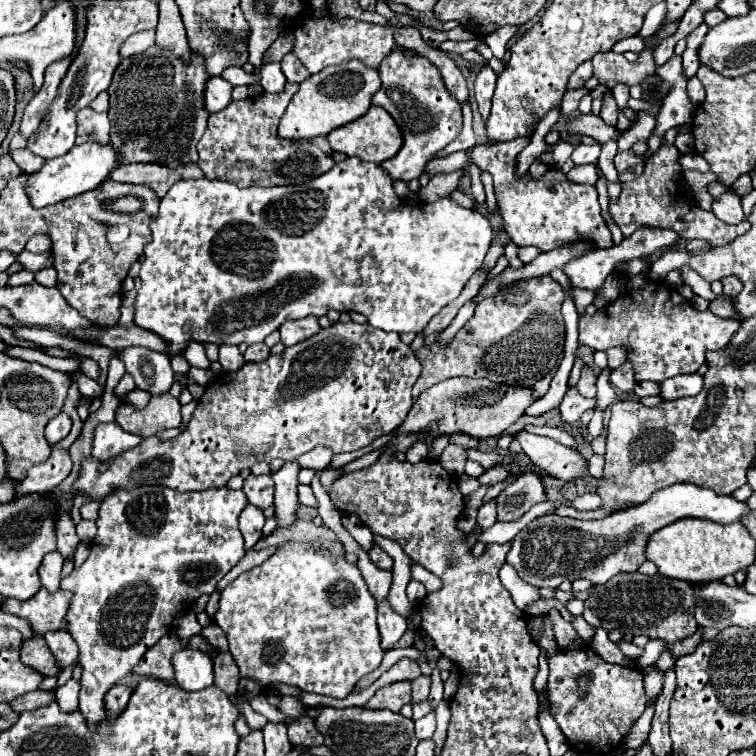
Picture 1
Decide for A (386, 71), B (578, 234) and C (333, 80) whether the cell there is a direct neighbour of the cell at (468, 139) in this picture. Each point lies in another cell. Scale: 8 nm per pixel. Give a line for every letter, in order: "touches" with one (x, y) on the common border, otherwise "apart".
A: touches (456, 136)
B: touches (454, 152)
C: apart

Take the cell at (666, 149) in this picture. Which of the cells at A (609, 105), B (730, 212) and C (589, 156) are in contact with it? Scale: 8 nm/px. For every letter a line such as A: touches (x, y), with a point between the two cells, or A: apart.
A: apart
B: touches (723, 221)
C: apart

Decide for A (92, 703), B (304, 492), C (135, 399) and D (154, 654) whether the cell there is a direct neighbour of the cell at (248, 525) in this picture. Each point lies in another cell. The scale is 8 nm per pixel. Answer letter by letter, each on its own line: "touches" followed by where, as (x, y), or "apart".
A: touches (239, 527)
B: apart
C: apart
D: apart

